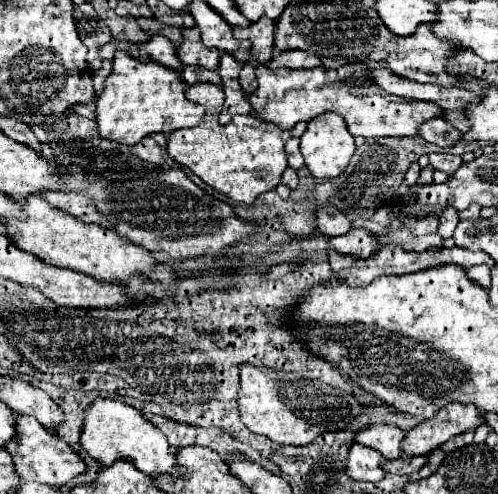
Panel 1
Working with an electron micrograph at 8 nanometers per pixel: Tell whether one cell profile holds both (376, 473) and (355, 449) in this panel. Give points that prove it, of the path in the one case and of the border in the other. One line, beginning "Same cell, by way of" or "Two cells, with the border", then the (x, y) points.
Same cell, by way of (354, 469)

